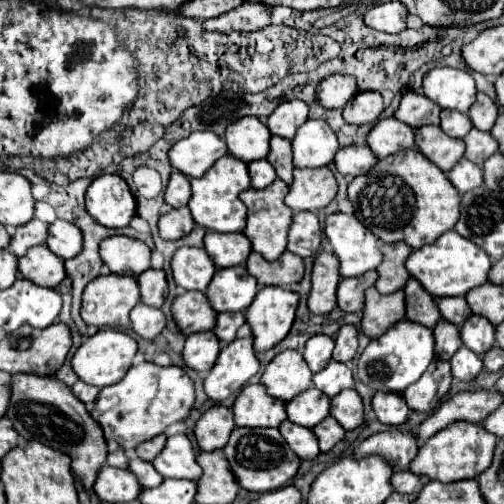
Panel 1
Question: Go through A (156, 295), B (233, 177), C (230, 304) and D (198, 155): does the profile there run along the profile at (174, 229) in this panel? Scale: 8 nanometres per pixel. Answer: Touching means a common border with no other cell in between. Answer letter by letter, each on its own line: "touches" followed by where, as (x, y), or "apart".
A: apart
B: touches (191, 215)
C: apart
D: apart

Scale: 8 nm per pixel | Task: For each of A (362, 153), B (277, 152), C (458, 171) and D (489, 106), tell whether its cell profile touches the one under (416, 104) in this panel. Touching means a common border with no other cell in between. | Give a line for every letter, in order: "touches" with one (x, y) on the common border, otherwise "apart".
A: apart
B: apart
C: apart
D: apart

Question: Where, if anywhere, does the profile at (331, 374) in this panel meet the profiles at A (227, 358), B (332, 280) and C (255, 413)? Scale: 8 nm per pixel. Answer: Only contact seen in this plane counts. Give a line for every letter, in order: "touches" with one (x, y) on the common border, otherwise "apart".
A: apart
B: apart
C: apart

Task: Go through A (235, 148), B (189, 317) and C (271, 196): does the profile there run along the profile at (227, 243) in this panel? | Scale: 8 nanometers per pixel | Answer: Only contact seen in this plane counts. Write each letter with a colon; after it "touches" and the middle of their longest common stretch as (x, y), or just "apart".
A: apart
B: apart
C: touches (248, 240)

